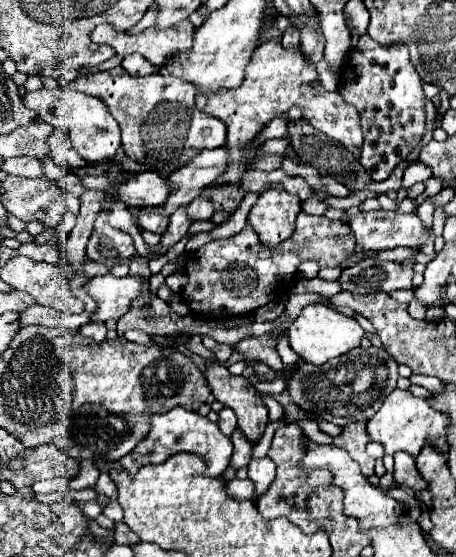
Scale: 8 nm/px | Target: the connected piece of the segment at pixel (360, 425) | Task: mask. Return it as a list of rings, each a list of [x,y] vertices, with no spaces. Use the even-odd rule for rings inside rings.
[[[353,421],[353,423],[347,423],[341,431],[339,437],[333,439],[333,445],[335,447],[343,447],[352,459],[355,459],[361,467],[361,473],[365,477],[371,477],[373,475],[373,467],[375,467],[375,459],[367,455],[365,447],[371,439],[367,437],[367,431],[365,431],[365,421]]]

